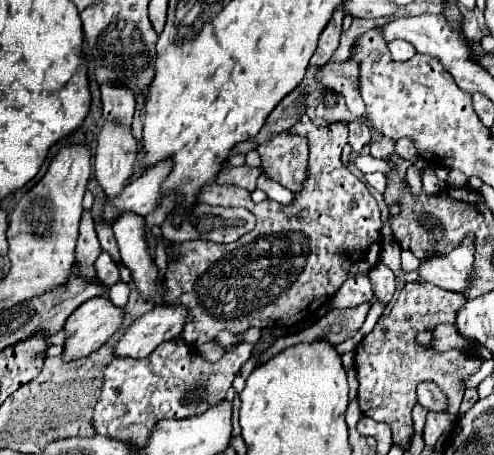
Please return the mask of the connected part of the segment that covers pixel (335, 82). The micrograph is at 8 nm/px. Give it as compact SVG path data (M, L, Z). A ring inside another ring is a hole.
M347 59L347 61L327 61L325 65L317 67L317 73L315 73L317 81L325 87L333 87L337 89L339 93L345 95L345 101L351 109L351 113L355 117L363 117L365 115L365 105L363 105L363 99L357 91L357 63L353 59Z

